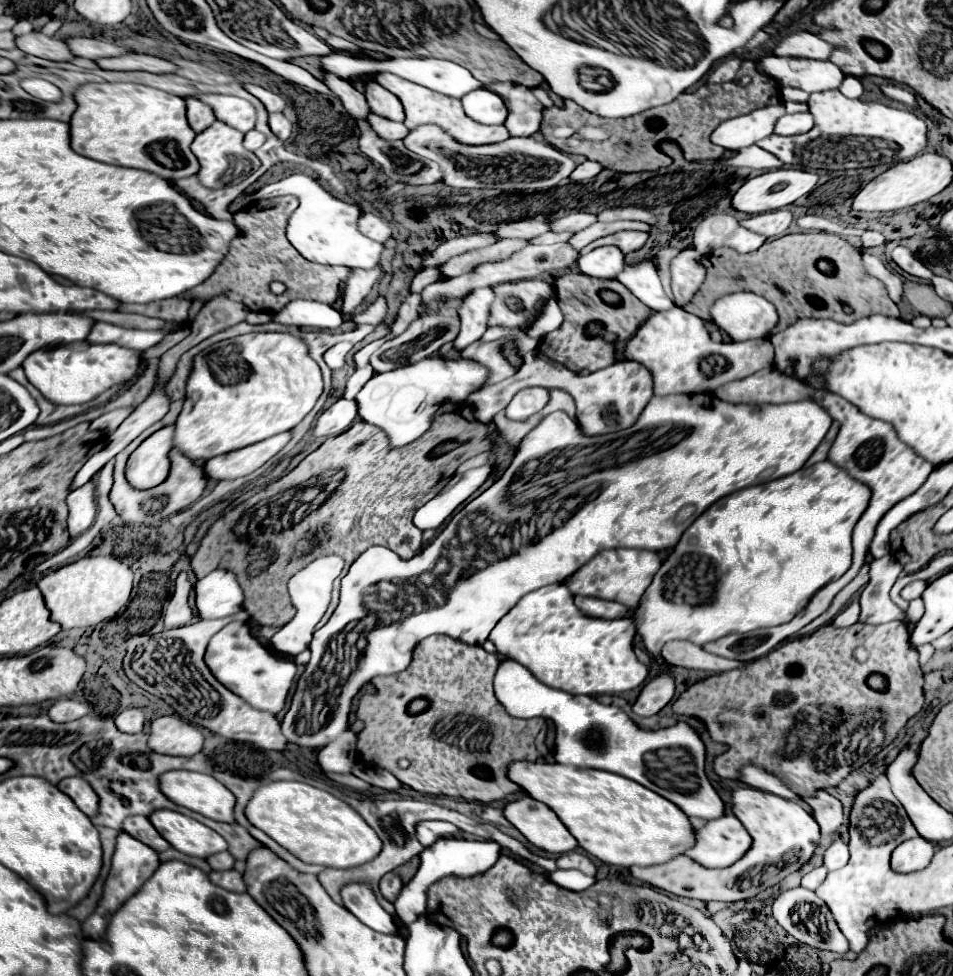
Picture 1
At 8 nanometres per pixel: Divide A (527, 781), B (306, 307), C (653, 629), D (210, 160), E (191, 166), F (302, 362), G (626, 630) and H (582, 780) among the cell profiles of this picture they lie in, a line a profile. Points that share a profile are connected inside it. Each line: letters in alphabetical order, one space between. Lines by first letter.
A H
B
C
D
E
F
G

